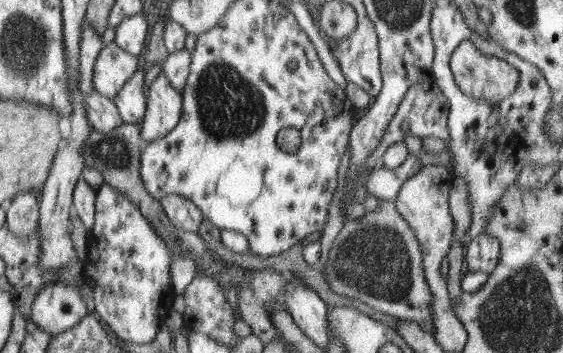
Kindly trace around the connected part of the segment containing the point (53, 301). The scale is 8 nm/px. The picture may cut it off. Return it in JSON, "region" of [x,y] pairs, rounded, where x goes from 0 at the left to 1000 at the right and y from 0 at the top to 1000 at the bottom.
{"region":[[[89,796],[57,858],[57,907],[89,955],[126,935],[155,892],[140,813]]]}

